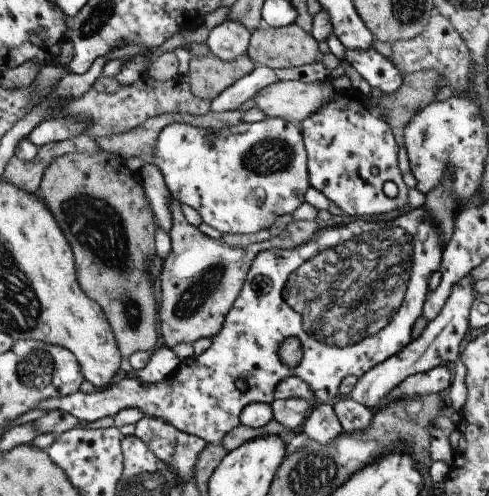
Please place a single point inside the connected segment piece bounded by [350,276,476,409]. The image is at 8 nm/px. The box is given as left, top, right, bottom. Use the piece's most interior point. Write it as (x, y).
(439, 344)

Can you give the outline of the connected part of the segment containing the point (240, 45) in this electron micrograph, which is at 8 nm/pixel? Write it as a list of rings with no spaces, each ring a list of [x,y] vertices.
[[[226,19],[213,28],[207,44],[210,54],[223,61],[233,61],[246,55],[251,32],[240,21]]]

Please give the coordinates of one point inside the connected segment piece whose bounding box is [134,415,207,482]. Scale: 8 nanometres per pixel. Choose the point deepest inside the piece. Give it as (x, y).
(180, 451)

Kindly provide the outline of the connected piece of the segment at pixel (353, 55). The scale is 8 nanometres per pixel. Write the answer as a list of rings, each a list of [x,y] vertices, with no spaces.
[[[373,47],[345,48],[344,58],[372,88],[380,88],[391,95],[403,85],[403,76],[394,63]]]

